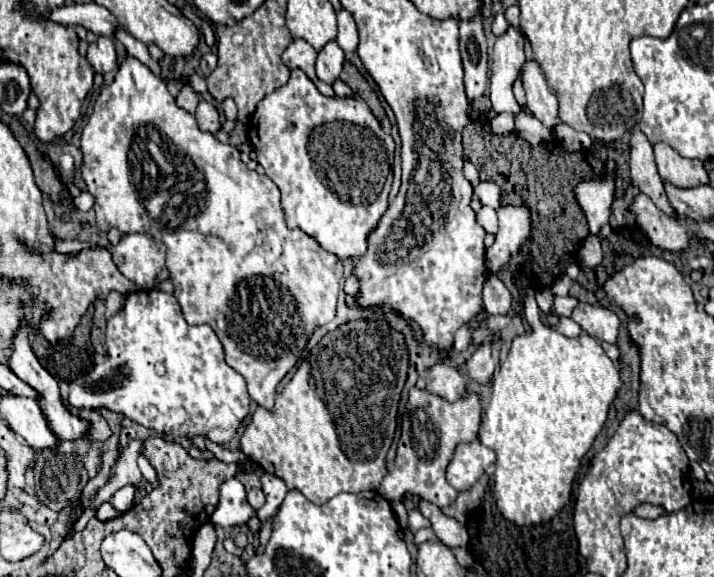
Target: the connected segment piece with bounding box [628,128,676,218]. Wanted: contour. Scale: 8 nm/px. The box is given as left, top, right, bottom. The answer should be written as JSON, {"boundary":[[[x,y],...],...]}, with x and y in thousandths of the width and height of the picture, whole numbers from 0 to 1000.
{"boundary":[[[894,222],[885,225],[880,250],[885,256],[882,260],[885,319],[891,319],[896,326],[896,333],[905,336],[927,367],[947,378],[947,364],[938,357],[933,329],[930,329],[930,315],[919,295],[913,250],[908,246],[908,239]]]}

